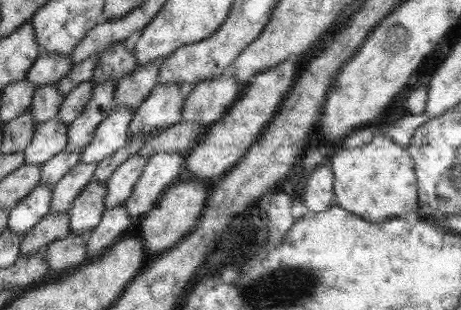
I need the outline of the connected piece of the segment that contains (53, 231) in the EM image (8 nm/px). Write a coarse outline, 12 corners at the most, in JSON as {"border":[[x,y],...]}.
{"border":[[49,212],[25,232],[21,256],[69,233],[69,212]]}

